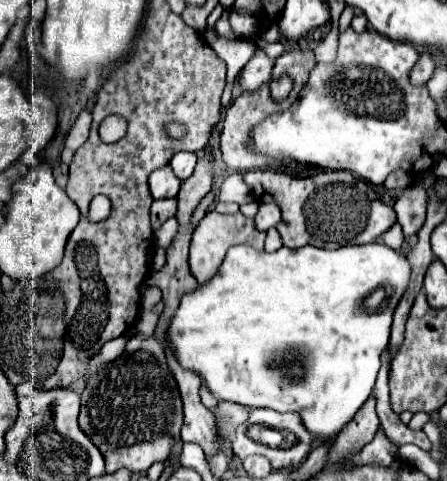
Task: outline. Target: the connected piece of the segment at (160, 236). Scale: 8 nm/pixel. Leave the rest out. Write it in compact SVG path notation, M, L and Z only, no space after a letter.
M170 218L168 222L164 222L164 224L154 232L154 240L156 240L156 244L158 244L160 248L168 248L168 244L172 242L172 236L176 234L176 228L178 228L176 218Z

